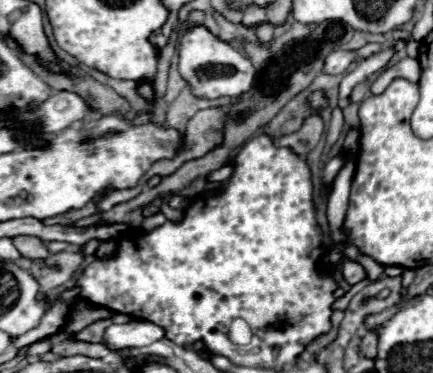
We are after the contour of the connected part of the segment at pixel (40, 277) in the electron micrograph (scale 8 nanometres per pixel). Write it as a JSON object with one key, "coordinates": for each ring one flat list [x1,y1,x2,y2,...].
{"coordinates":[[88,240,86,244,82,244,80,252,74,250,64,250,58,254,50,254,50,258,44,260,34,260,32,262,32,276,36,276,38,284,40,284,40,296,46,296,52,288,66,284,68,280,74,278,74,272,78,270,78,266,96,252,96,248,102,244,104,240]]}

